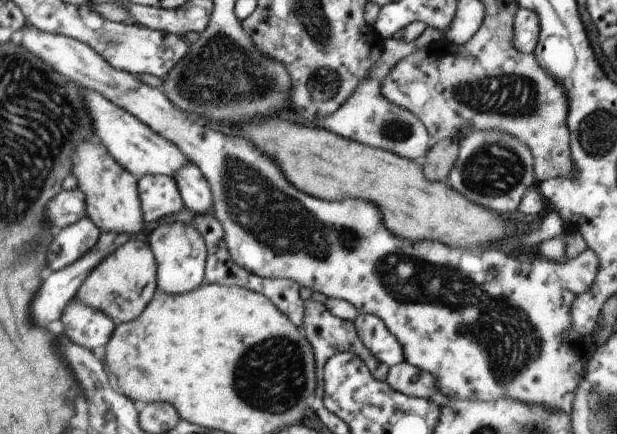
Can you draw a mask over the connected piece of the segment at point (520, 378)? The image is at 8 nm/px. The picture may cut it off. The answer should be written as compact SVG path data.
M31 24L21 30L16 38L23 48L27 48L29 52L33 52L35 56L39 56L43 62L47 62L49 66L53 66L55 70L63 72L63 76L67 76L73 84L80 85L84 90L93 90L93 92L99 92L115 102L121 108L127 110L133 114L133 116L139 117L139 120L143 121L143 124L154 129L155 132L159 133L159 136L163 136L165 140L170 140L173 144L178 144L179 148L186 152L190 162L193 163L199 172L206 177L207 184L210 185L210 191L213 193L213 207L210 209L211 215L221 224L223 228L223 242L225 248L229 253L229 258L246 271L257 275L261 278L269 279L289 279L296 282L300 287L310 288L312 291L321 292L326 298L339 298L349 302L358 314L371 314L377 316L385 328L397 339L401 352L403 352L403 361L407 362L423 372L428 372L435 378L435 384L437 384L437 390L441 394L447 396L449 399L461 399L461 400L472 400L472 401L487 401L493 402L495 399L502 397L511 397L519 399L519 402L525 402L525 404L541 404L545 406L547 410L555 410L555 412L566 412L567 416L571 416L573 410L574 398L576 391L579 388L579 380L581 380L581 374L583 374L583 368L587 358L589 358L589 350L585 352L585 346L589 348L589 338L593 336L600 328L595 328L595 332L589 332L585 334L585 338L581 338L583 334L578 332L574 328L574 320L572 319L572 309L574 308L575 299L578 295L582 295L587 288L591 286L593 277L598 271L599 264L597 264L597 256L595 252L588 247L580 252L575 258L567 259L565 262L560 261L551 262L547 259L545 262L541 262L541 258L535 258L533 255L528 255L525 258L511 258L505 256L503 252L499 250L465 250L465 248L451 248L450 245L441 244L441 242L420 240L417 242L409 242L403 237L395 236L391 233L386 225L383 224L382 214L379 214L381 210L377 205L371 204L369 200L359 200L359 198L347 198L339 200L331 200L331 202L325 202L325 200L317 200L317 198L311 198L307 194L301 194L299 190L295 190L289 182L285 182L285 178L281 176L281 172L275 168L273 162L277 162L274 158L269 158L266 153L263 153L258 149L258 146L251 140L245 140L245 138L231 138L231 136L223 136L223 131L216 129L215 126L205 124L200 121L196 116L187 114L184 110L176 107L171 99L159 88L153 88L149 84L145 84L143 80L140 80L140 76L137 73L130 73L127 71L113 68L111 64L108 64L107 60L103 58L95 49L92 49L88 44L83 41L71 38L63 34L51 34L51 32L43 32Z

